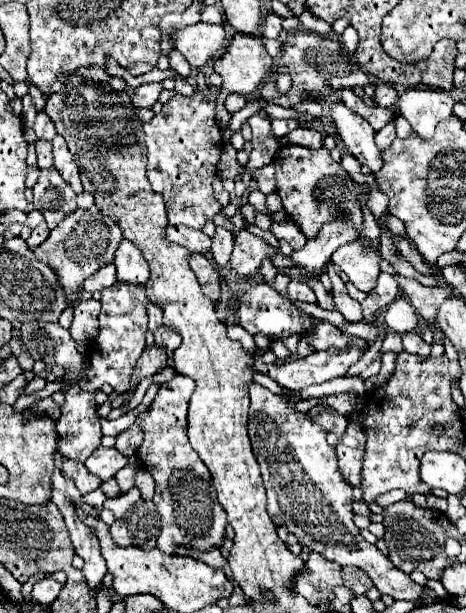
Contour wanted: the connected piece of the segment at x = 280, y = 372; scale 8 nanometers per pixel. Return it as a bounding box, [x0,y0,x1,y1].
[252,347,362,389]

